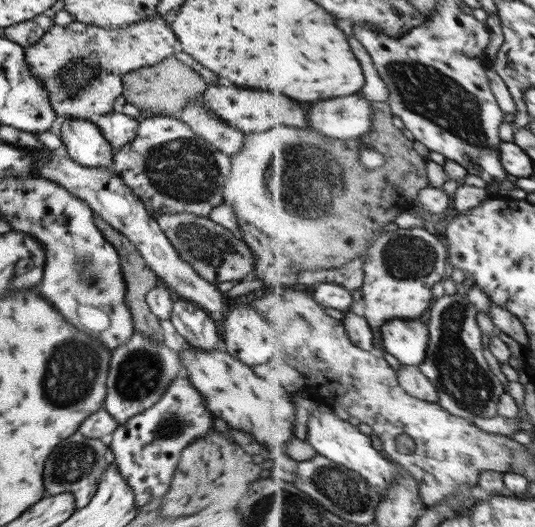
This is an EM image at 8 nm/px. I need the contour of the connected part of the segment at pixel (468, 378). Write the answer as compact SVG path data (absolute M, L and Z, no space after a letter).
M455 293L444 295L435 301L430 309L428 327L431 333L429 351L419 366L437 388L438 403L453 415L469 421L475 417L495 417L501 395L505 393L503 383L491 371L485 351L483 333L477 323L479 307L469 300L468 295Z

